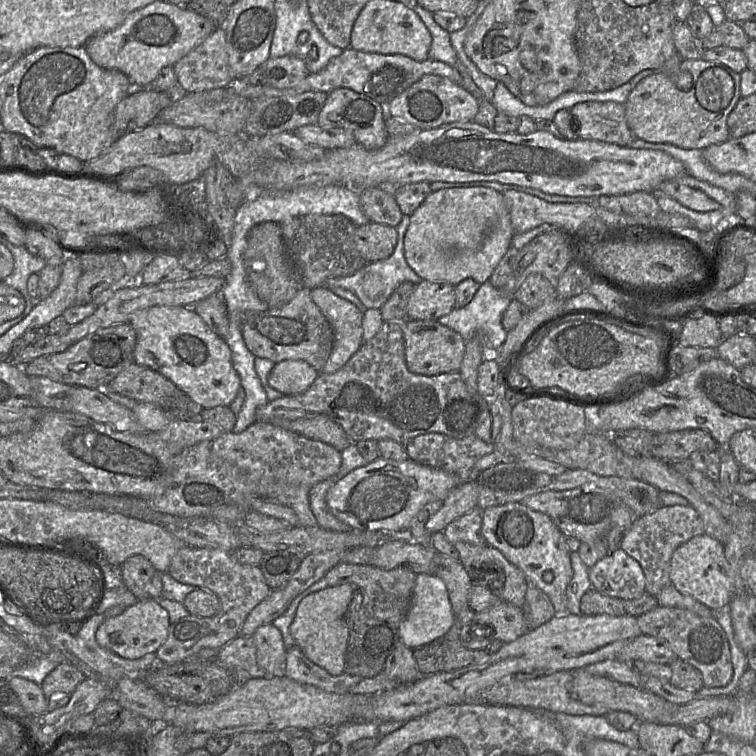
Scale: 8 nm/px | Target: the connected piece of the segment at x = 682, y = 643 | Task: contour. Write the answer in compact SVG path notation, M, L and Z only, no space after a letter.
M659 605L636 618L642 634L664 641L677 657L699 670L704 686L723 687L733 679L729 644L714 616L702 617L684 609Z

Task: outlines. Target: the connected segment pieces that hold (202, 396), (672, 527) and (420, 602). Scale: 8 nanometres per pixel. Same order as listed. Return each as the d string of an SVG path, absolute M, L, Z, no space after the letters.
M153 306L134 312L128 324L135 329L137 334L134 349L135 363L162 374L203 409L230 406L239 389L242 388L240 377L232 364L231 350L226 341L218 336L193 308Z
M691 505L662 506L639 517L625 534L620 548L640 564L645 576L646 593L656 597L665 586L671 584L669 573L673 552L704 533L703 521Z
M417 574L407 615L398 627L401 641L411 649L431 644L443 638L454 625L455 620L456 616L443 580L432 574Z

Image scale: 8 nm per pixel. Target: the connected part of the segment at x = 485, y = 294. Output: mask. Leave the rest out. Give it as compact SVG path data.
M490 281L480 285L472 301L463 308L454 308L449 314L442 316L438 322L451 330L459 333L461 337L468 342L471 339L477 339L484 347L484 360L497 360L497 351L506 340L507 331L502 325L503 313L507 309L511 298L492 286Z

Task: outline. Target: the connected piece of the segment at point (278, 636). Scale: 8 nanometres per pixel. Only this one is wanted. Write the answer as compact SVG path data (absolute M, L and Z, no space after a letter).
M274 624L260 626L255 634L256 658L265 676L286 675L286 652L281 632Z

